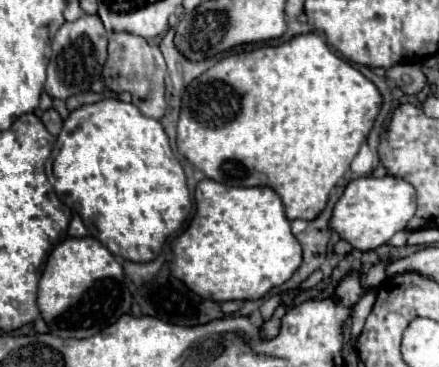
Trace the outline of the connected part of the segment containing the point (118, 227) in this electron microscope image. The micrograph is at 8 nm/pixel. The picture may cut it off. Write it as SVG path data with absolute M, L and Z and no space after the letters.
M118 99L84 105L68 115L52 155L46 161L46 175L60 201L64 201L64 205L78 213L84 225L88 225L88 233L124 261L154 261L168 235L176 233L192 211L184 169L170 149L160 121L142 115L132 103L122 103Z

